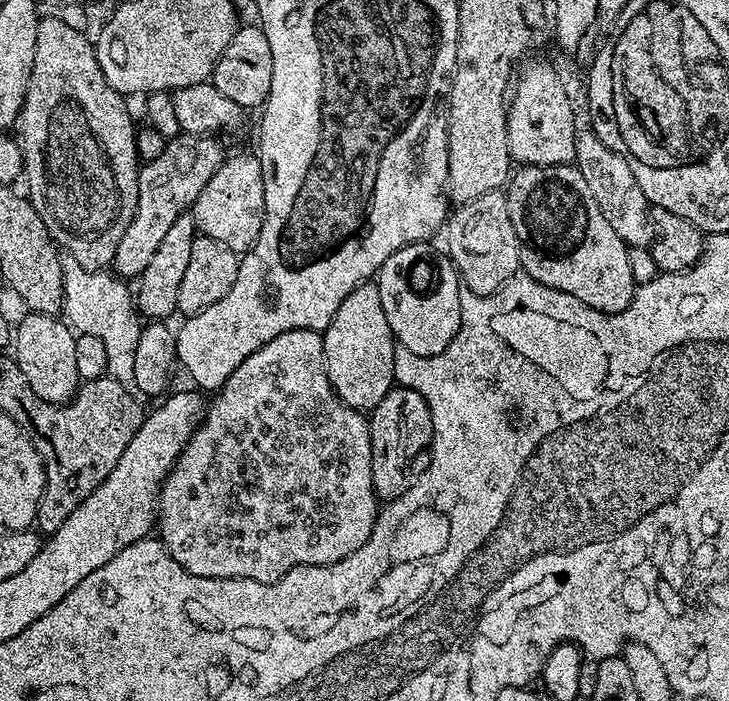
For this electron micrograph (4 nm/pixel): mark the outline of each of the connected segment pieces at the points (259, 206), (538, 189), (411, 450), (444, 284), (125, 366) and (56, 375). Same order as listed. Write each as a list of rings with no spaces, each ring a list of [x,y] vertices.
[[[259,155],[225,159],[198,194],[196,203],[190,208],[190,215],[196,222],[199,235],[226,242],[226,246],[238,254],[247,252],[258,238],[264,221],[264,179]]]
[[[525,164],[517,167],[511,173],[506,185],[506,195],[510,210],[510,222],[514,222],[514,234],[518,234],[518,242],[520,243],[520,266],[525,274],[538,282],[542,282],[547,288],[562,290],[566,294],[578,298],[583,304],[599,312],[621,312],[626,310],[626,306],[630,306],[632,295],[635,294],[638,285],[634,274],[630,274],[629,247],[622,242],[622,238],[618,238],[618,234],[614,234],[614,226],[610,226],[610,222],[606,222],[606,218],[602,218],[602,210],[598,210],[598,202],[594,202],[594,194],[590,194],[590,186],[586,186],[586,178],[582,178],[582,174],[577,168],[572,164],[555,164],[554,166]]]
[[[393,386],[378,402],[378,406],[373,408],[368,420],[370,430],[370,470],[374,478],[372,487],[381,501],[396,500],[402,494],[406,494],[408,487],[412,485],[414,471],[412,467],[416,464],[416,459],[420,456],[420,451],[427,449],[432,442],[432,419],[430,418],[430,406],[426,406],[426,398],[418,394],[418,390],[413,388],[401,388]]]
[[[428,242],[408,244],[390,254],[374,280],[397,345],[419,356],[442,354],[460,329],[461,278],[447,255],[439,256],[432,246]]]
[[[67,254],[61,255],[60,261],[64,287],[63,319],[77,333],[85,332],[102,338],[102,344],[106,346],[107,375],[122,382],[122,386],[135,389],[134,354],[138,351],[142,320],[138,315],[133,289],[127,288],[129,285],[111,271],[83,268]]]
[[[28,312],[21,324],[14,328],[14,359],[22,370],[30,390],[51,404],[66,404],[76,395],[78,362],[74,362],[76,336],[63,319],[47,316],[45,312]]]

